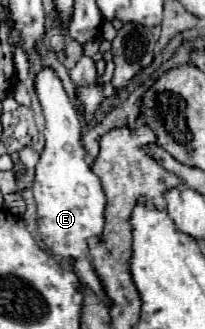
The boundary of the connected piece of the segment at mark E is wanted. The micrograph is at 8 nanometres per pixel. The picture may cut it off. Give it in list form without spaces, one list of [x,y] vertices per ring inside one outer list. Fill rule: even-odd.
[[[42,66],[42,72],[38,72],[36,76],[36,94],[42,102],[46,116],[46,146],[42,150],[32,182],[34,200],[38,208],[38,228],[50,252],[68,258],[74,264],[80,256],[88,258],[86,238],[98,236],[102,232],[106,200],[100,180],[92,174],[90,164],[84,158],[86,152],[80,144],[80,120],[54,68]]]

